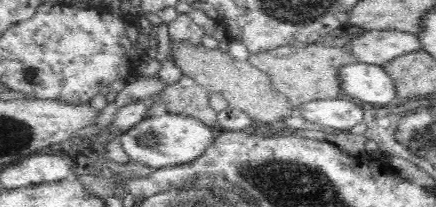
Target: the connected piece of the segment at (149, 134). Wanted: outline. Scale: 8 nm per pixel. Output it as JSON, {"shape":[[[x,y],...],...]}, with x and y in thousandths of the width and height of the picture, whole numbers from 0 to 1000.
{"shape":[[[399,541],[383,546],[307,604],[271,662],[284,734],[307,787],[362,821],[433,792],[454,773],[479,720],[495,643],[440,565],[422,565]]]}

